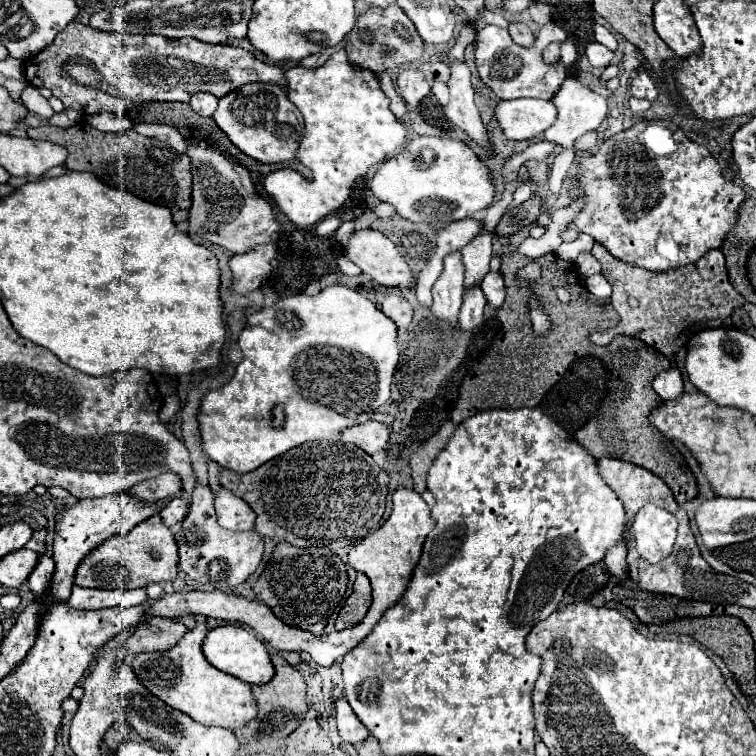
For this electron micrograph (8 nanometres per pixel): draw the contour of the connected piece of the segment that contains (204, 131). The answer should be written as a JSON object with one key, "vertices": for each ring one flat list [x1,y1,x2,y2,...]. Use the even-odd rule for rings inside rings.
{"vertices":[[146,103,146,123,166,123,166,125,170,125,170,127,178,127,178,131,182,133,182,137,184,137,186,141,200,139,200,141,210,143,210,147,218,149,222,155,226,155,226,157,230,157,230,159,236,159,238,165,246,167,246,169,252,173,252,177,254,177,256,181,260,181,262,175,268,175,268,173,272,173,272,171,276,171,278,167,280,167,280,169,284,167,284,163,280,163,280,165,264,165,264,163,260,163,260,169,258,169,258,161,252,159,252,157,248,157,248,155,244,155,240,149,236,149,236,147,230,143,230,139,220,131,220,127,214,123,212,117,198,117,198,113,192,113,192,107,190,107,188,103]]}

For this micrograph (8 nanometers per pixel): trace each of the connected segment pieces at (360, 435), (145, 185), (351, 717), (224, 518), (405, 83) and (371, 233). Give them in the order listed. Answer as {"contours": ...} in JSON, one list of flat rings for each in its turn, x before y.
{"contours":[[[366,421,362,425,354,425,342,431,342,443,352,443,360,449,364,449,368,455,374,455,376,451,382,451,388,443,390,429,380,421]],[[40,125,30,127,28,137,52,141,56,145,66,147,68,171,88,171,94,173,102,183,116,187,120,191,132,193,144,201,164,205,172,211,174,221,186,221,190,209,190,187,192,187,192,173,190,173,190,159,188,155,176,155,170,151,158,151,154,139,142,137,136,131,126,133,102,133,92,129,90,125,72,125,68,129]],[[344,697,336,701,336,725,340,737,350,745,358,747,368,739,368,729,364,729,364,725,356,717,356,713,352,713,352,707,348,705,348,701,344,701]],[[220,489,214,497,216,513,220,517,220,525,230,531,250,531,254,529,256,513,250,509,250,505,244,503,244,499,236,497,228,489]],[[402,71,398,77,398,89,412,111,418,111,422,99,430,93,430,85,420,71]],[[374,229,354,231,352,237,348,239,348,245,346,245,346,257,350,261,354,261,366,275,372,277,372,281,376,281,382,287,398,287,404,293,410,293,410,287,416,281,416,275,414,275,412,267,398,253,394,243,386,235,382,235,380,231,374,231]]]}

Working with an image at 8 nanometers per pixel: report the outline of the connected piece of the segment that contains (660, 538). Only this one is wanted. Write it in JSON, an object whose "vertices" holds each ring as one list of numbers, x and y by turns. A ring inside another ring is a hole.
{"vertices":[[644,505,634,521,632,535,640,557,648,563,658,563,670,555,676,539,676,517,656,505]]}

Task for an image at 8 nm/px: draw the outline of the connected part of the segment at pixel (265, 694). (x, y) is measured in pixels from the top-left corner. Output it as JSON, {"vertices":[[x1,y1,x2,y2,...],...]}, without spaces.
{"vertices":[[272,655,272,663,276,667,276,675,270,683,266,685,252,685,252,693,258,701,258,723,260,723,260,731,268,733,270,737,276,739,284,739,286,735,290,735,300,721,306,715,306,683,302,679,302,675,280,655]]}

